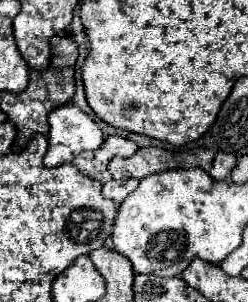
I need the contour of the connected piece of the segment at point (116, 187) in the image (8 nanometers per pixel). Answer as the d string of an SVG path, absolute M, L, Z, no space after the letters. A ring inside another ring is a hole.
M128 178L128 180L110 180L102 186L102 194L110 200L114 200L116 204L120 204L134 188L138 186L136 178Z

